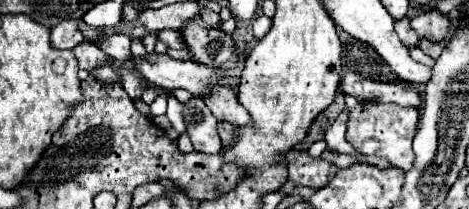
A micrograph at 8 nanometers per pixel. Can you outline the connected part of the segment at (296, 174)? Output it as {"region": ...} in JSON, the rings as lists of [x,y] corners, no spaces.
{"region":[[[290,150],[284,158],[288,166],[288,180],[294,184],[322,188],[322,184],[328,182],[328,176],[336,172],[334,164],[322,158],[310,158],[304,150]]]}

